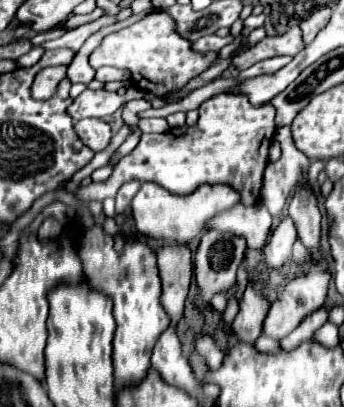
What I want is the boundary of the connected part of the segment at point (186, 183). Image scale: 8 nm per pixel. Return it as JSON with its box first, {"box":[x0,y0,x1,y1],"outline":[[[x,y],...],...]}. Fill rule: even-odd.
{"box":[75,94,275,206],"outline":[[[215,94],[209,100],[205,100],[199,106],[199,122],[195,126],[183,126],[183,128],[173,128],[169,130],[165,118],[143,118],[138,126],[143,133],[163,133],[163,134],[143,134],[139,146],[133,150],[133,154],[121,158],[121,162],[115,166],[111,178],[107,182],[91,182],[89,186],[79,186],[75,192],[77,202],[103,202],[105,198],[115,198],[119,186],[123,182],[139,180],[139,182],[155,182],[169,190],[171,194],[189,194],[191,186],[199,184],[229,184],[241,194],[241,204],[251,206],[253,202],[259,200],[261,192],[261,182],[263,182],[263,170],[269,162],[269,142],[273,140],[275,134],[275,108],[271,104],[265,106],[251,106],[245,96],[237,94]]]}

